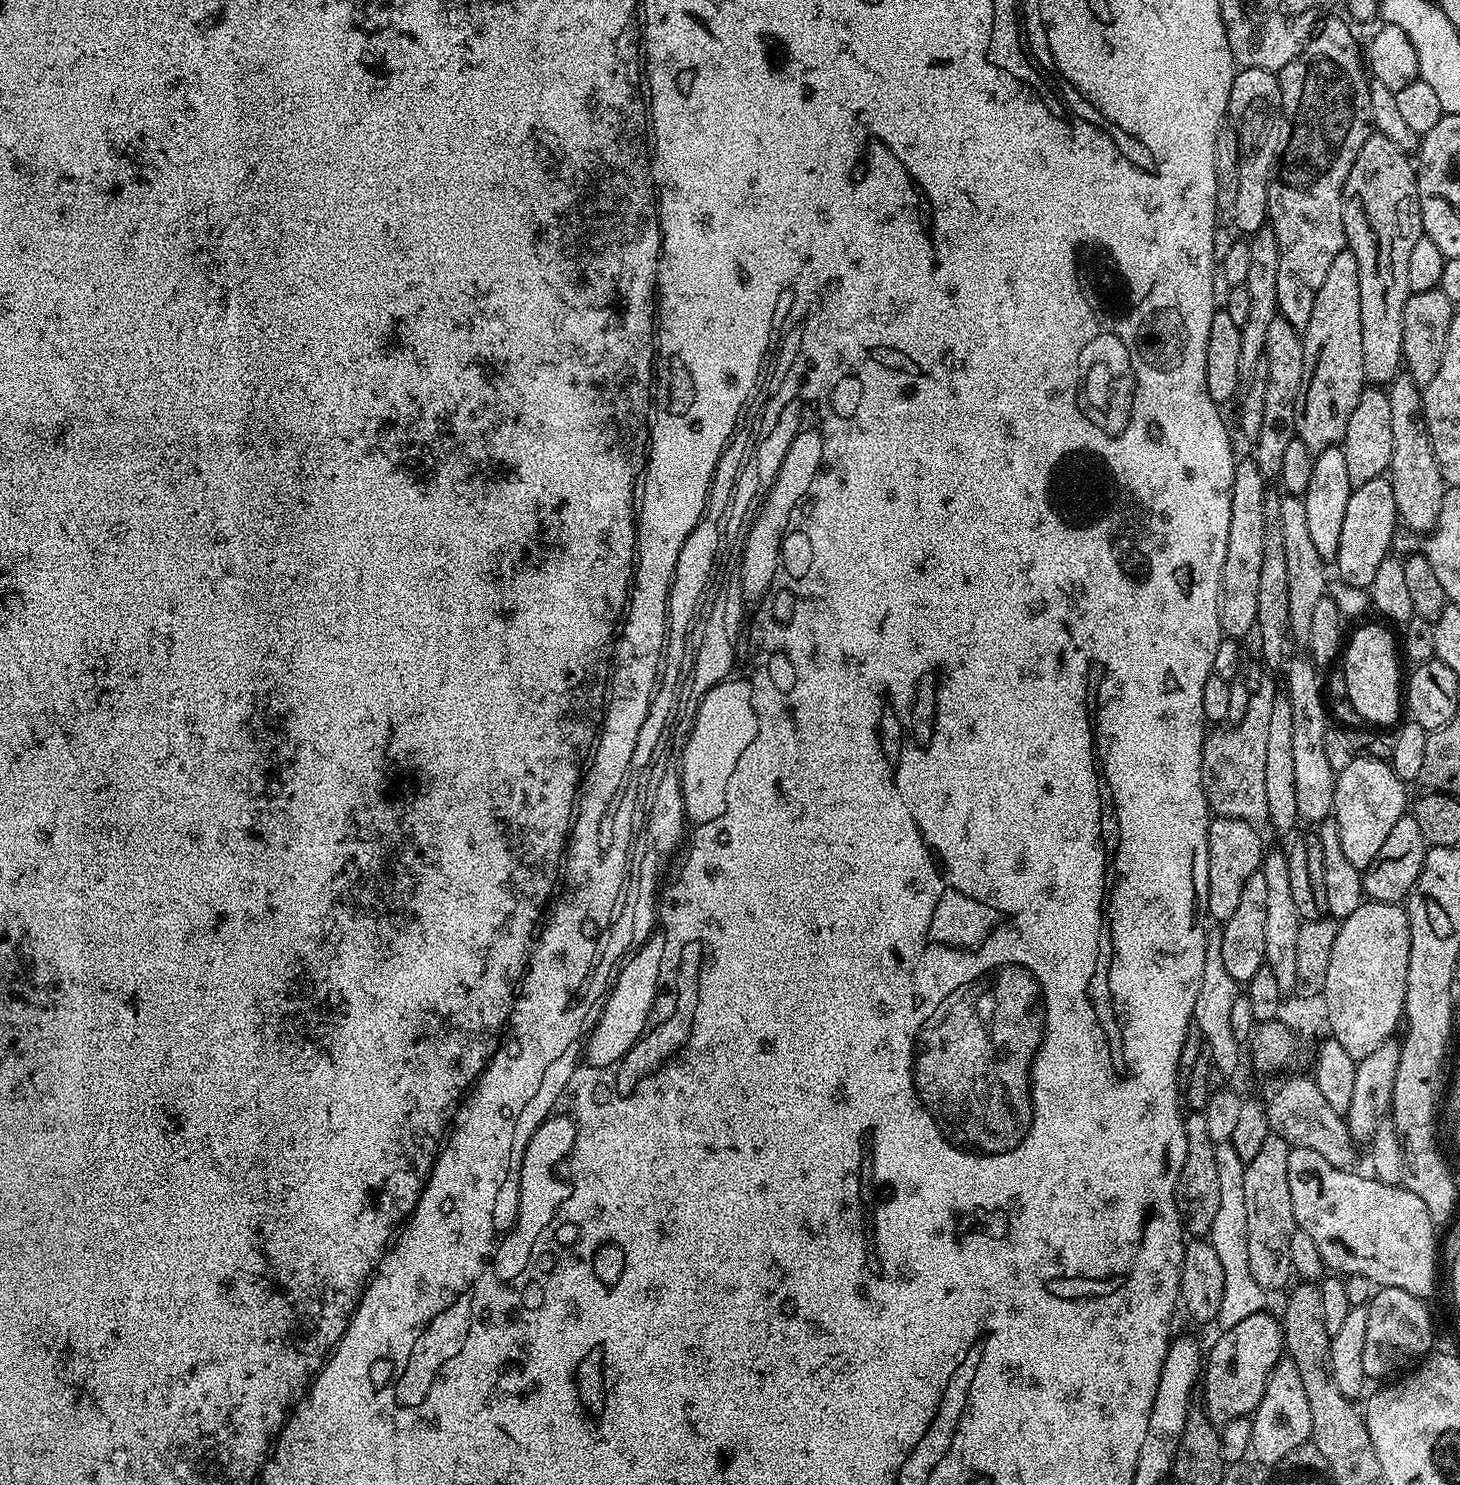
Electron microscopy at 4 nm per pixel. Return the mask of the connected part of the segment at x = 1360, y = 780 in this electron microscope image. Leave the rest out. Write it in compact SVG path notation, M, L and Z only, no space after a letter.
M1357 755L1336 777L1336 793L1334 794L1334 806L1332 807L1334 819L1338 826L1338 834L1342 838L1342 850L1347 860L1355 868L1363 869L1374 862L1374 854L1378 854L1382 842L1390 835L1390 830L1398 818L1406 815L1406 784L1394 774L1391 763L1376 760L1373 756Z

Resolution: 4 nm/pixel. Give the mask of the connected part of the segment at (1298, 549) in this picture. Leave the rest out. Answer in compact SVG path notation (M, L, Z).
M1281 495L1282 547L1286 550L1288 589L1290 589L1290 618L1288 627L1293 637L1303 637L1310 630L1314 606L1330 588L1330 576L1324 573L1326 561L1310 539L1306 506L1299 496Z

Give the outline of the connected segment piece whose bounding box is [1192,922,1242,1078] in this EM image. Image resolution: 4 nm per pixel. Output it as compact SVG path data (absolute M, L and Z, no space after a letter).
M1212 922L1207 925L1207 930L1206 966L1202 966L1202 986L1198 986L1198 998L1194 1001L1192 1018L1210 1053L1210 1063L1218 1066L1222 1074L1232 1078L1240 1068L1240 1048L1242 1048L1241 1041L1234 1038L1234 1030L1230 1030L1230 1013L1234 1007L1234 998L1238 995L1238 985L1234 978L1230 978L1226 966L1222 966L1223 927L1219 923Z

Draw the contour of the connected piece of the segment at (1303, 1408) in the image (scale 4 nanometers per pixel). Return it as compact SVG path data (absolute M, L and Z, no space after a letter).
M1282 1358L1274 1366L1266 1382L1262 1402L1258 1402L1252 1413L1251 1455L1257 1456L1264 1464L1276 1464L1287 1461L1290 1450L1309 1443L1312 1439L1310 1422L1310 1402L1306 1399L1306 1389L1302 1387L1302 1378L1298 1375L1298 1366L1287 1358Z

